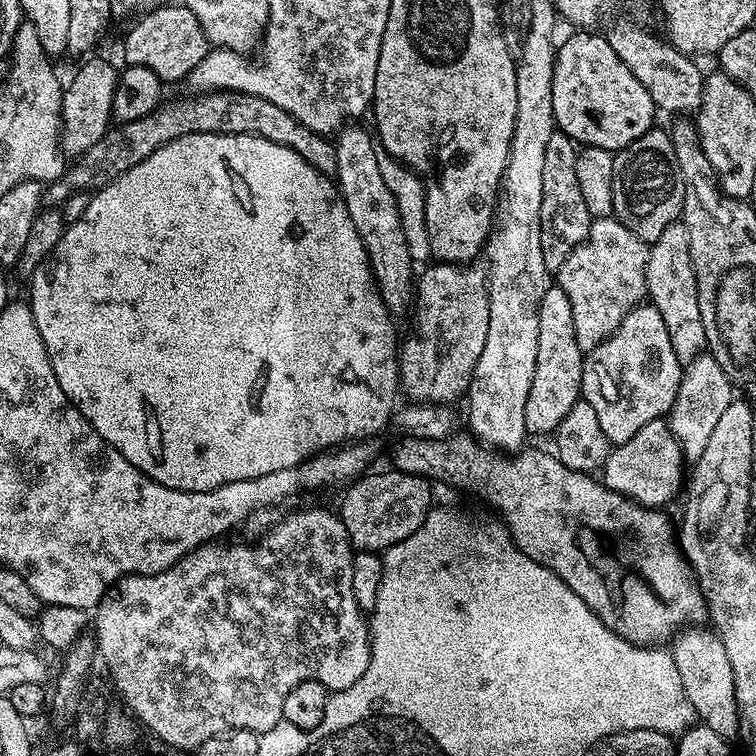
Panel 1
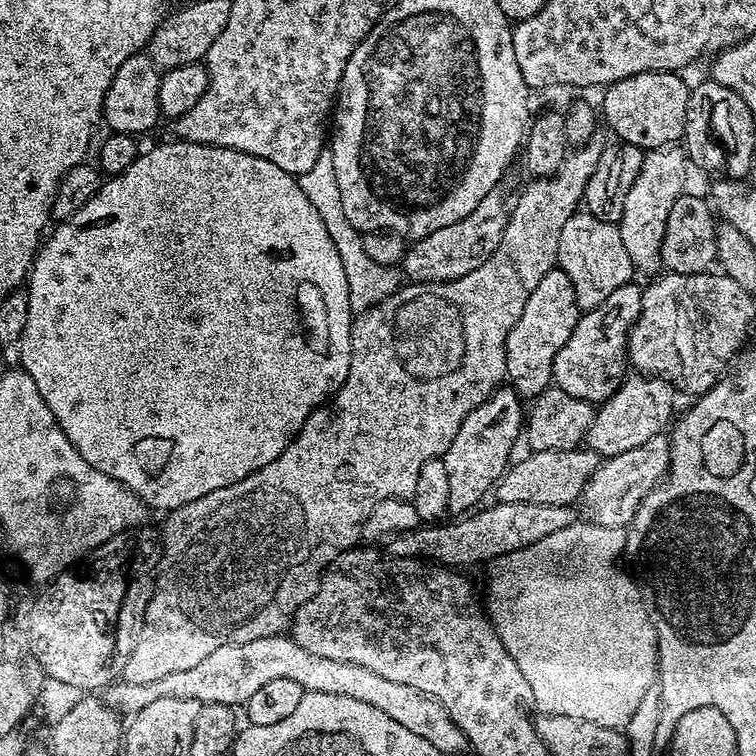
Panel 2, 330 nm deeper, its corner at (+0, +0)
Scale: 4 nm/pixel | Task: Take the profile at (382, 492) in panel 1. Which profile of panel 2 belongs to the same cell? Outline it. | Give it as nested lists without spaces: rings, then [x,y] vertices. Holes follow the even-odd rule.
[[[511,386],[497,388],[486,402],[466,414],[466,422],[462,422],[458,434],[454,434],[454,442],[450,442],[442,457],[446,474],[450,474],[448,507],[453,513],[464,514],[475,509],[481,503],[479,500],[487,492],[489,495],[493,491],[496,481],[503,476],[510,463],[508,455],[511,454],[516,439],[519,436],[521,439],[525,420],[525,405]]]

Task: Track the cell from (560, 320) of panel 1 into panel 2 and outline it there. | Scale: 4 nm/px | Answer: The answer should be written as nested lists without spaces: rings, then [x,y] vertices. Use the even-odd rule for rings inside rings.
[[[559,266],[551,268],[534,286],[534,294],[526,298],[526,310],[506,338],[506,380],[521,398],[534,398],[553,383],[554,358],[566,346],[566,338],[570,338],[581,315],[570,278]]]

